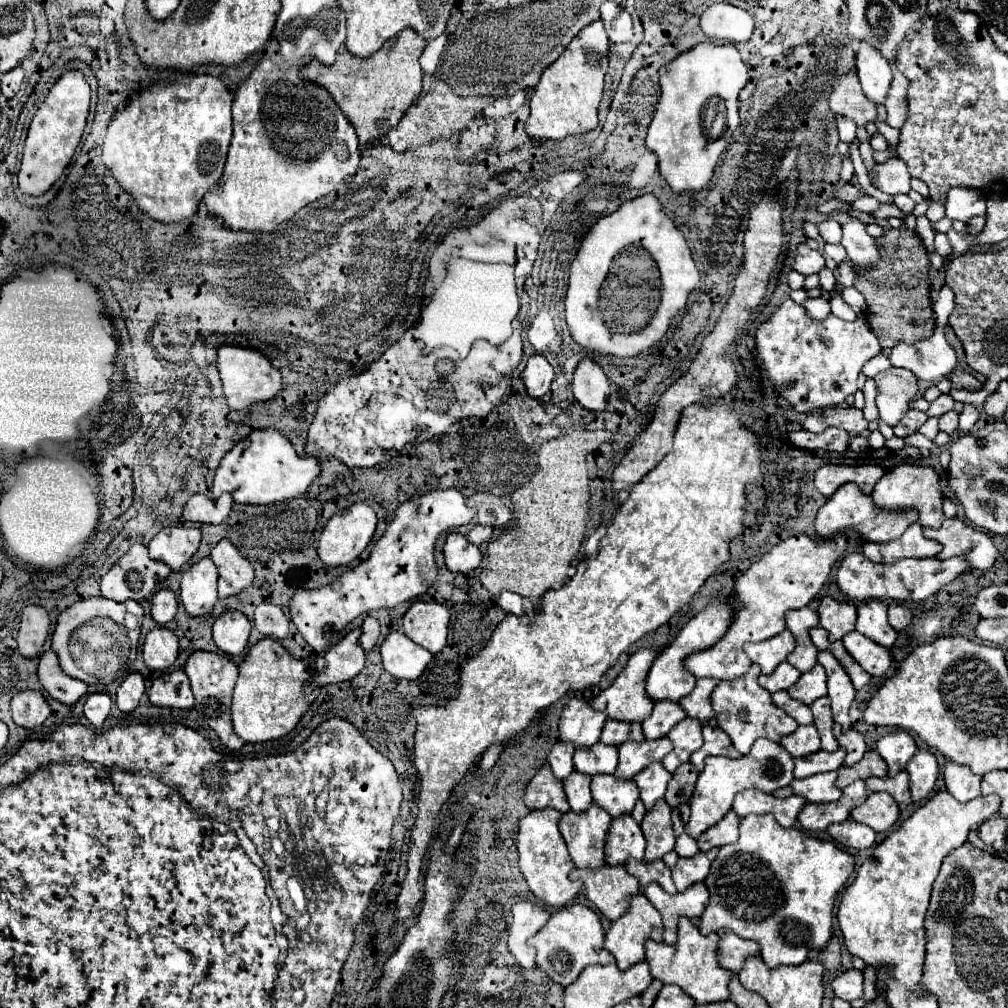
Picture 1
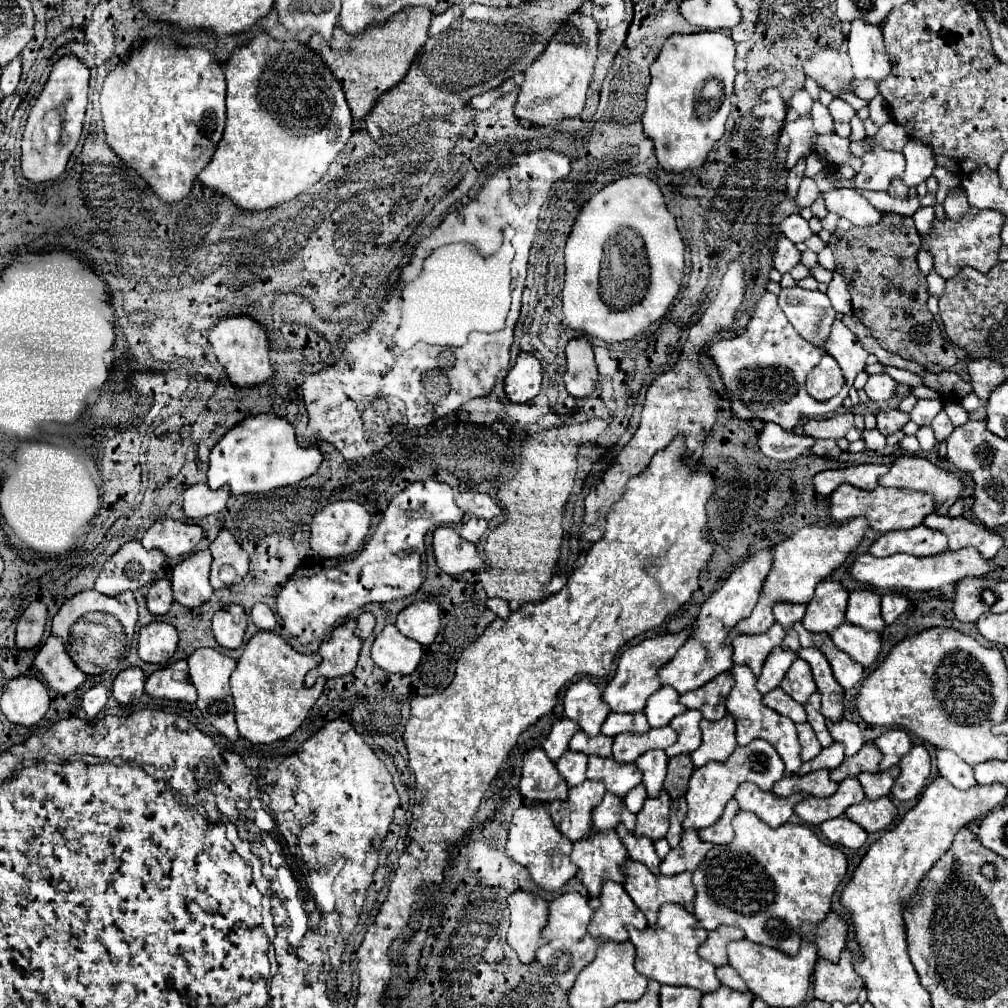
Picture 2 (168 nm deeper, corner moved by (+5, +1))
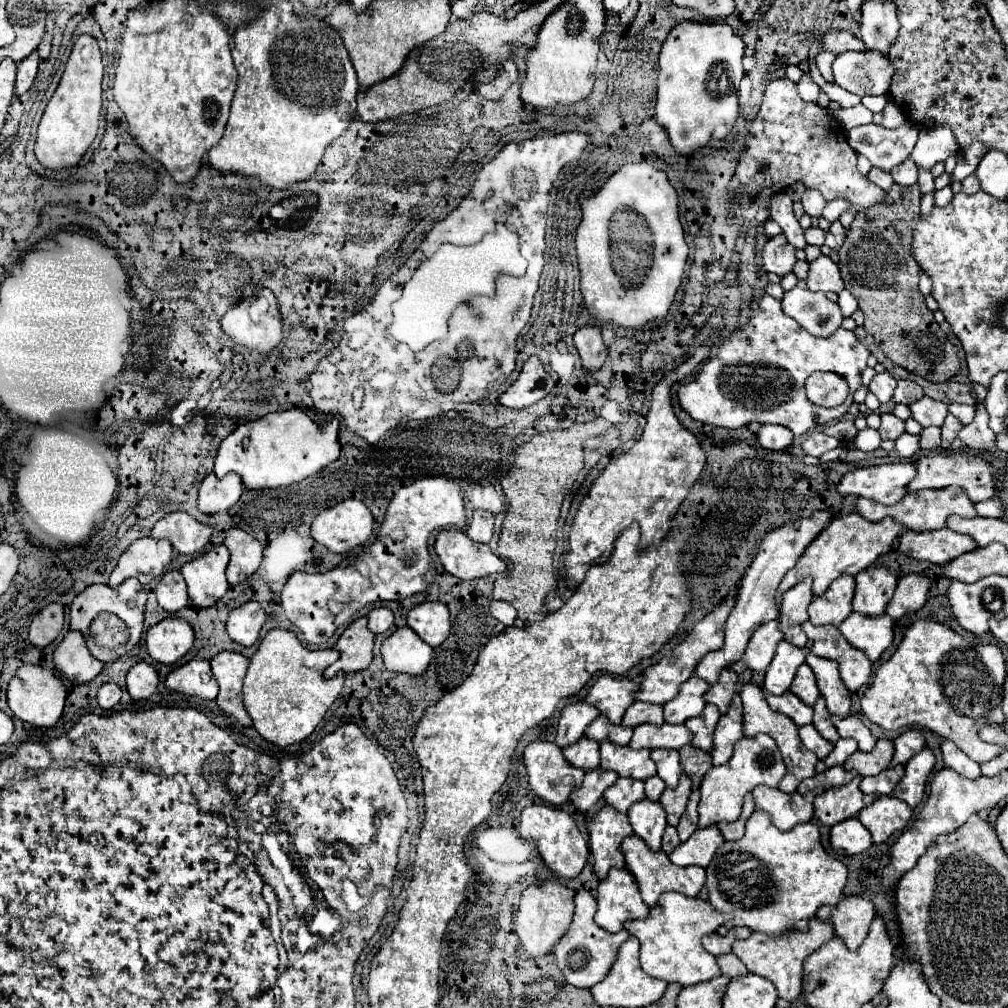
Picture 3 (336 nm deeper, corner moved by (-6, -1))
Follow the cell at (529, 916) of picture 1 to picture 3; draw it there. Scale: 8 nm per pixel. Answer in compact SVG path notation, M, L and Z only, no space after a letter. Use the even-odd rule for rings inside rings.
M553 879L539 885L531 885L523 891L515 921L515 933L519 935L521 947L529 959L537 959L551 953L555 943L567 933L573 919L573 895L575 891L567 889L565 885Z

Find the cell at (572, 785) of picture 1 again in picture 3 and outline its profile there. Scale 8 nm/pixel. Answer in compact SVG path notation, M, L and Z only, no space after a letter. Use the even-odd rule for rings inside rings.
M579 739L579 743L575 743L575 747L567 747L563 755L573 767L585 771L593 771L599 767L599 745L595 745L593 739Z

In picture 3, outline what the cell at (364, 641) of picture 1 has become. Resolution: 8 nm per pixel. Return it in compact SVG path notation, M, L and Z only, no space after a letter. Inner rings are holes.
M379 607L379 609L373 609L369 615L369 631L379 635L379 633L385 633L391 625L393 625L393 613L385 607Z

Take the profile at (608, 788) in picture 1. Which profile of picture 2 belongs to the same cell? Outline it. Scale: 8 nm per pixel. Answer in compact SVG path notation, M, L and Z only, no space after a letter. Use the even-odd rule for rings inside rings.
M588 757L588 779L602 781L606 791L626 797L630 789L634 789L642 781L640 769L636 765L618 765L612 757Z

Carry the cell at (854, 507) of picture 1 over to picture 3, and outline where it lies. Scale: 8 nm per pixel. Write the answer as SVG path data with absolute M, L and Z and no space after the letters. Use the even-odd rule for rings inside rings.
M943 487L943 489L923 489L923 491L915 491L915 493L907 493L899 503L895 505L881 505L863 497L855 497L853 499L853 509L855 513L859 513L861 517L869 519L869 521L881 521L883 517L893 517L895 523L903 525L905 529L911 531L935 531L945 527L945 519L949 515L959 515L959 517L975 517L975 509L973 503L967 499L965 491L959 487Z

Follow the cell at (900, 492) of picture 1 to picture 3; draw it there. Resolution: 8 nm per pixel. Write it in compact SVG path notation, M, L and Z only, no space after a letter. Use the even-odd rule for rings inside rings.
M931 451L927 455L921 455L917 459L915 467L917 467L917 473L915 473L913 481L907 485L909 493L919 491L919 489L941 489L941 487L957 485L957 487L961 487L969 495L969 499L973 503L991 499L995 495L995 483L999 479L1003 479L1003 475L993 471L989 461L985 461L981 457L971 457L971 455L945 455L945 453Z

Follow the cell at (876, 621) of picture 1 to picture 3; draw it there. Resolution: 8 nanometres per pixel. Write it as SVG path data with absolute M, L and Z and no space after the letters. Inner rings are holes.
M871 567L857 573L855 579L857 587L853 597L853 611L867 617L883 615L897 587L897 577L885 567Z

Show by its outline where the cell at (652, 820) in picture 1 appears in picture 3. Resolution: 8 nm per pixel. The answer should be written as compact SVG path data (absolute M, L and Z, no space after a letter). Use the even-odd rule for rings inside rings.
M681 775L679 779L679 785L675 789L665 789L659 803L661 807L665 809L667 813L667 823L677 827L685 807L687 807L687 801L689 801L689 793L691 793L691 781L687 779L687 775Z

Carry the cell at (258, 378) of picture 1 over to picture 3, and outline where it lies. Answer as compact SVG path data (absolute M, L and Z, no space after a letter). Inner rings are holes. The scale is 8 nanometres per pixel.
M261 289L259 295L261 297L245 299L237 303L233 309L229 309L221 319L221 329L233 343L245 345L245 349L257 351L261 357L267 357L269 351L273 351L279 345L279 307L275 295L269 289Z

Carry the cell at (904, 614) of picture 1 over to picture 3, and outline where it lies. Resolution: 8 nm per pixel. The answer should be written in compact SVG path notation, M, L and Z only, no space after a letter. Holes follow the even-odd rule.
M905 575L903 579L899 579L895 595L887 605L887 615L897 621L903 615L921 609L927 601L929 587L931 587L931 579L923 575Z

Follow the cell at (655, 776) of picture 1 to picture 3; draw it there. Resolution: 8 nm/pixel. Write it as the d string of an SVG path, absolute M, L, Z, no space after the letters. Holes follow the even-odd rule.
M655 749L651 751L651 759L657 765L657 775L665 781L667 787L675 787L681 775L681 765L679 765L679 753L677 751L667 751L667 749Z

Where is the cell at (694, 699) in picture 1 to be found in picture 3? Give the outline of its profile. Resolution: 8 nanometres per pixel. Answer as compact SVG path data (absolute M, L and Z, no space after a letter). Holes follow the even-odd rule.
M723 669L719 683L713 685L703 697L705 697L707 703L715 705L721 713L727 713L727 707L729 707L731 699L741 691L741 685L739 685L739 683L741 683L741 685L747 683L747 675L745 675L745 673L739 677L739 675L737 675L735 671L731 671L731 669Z

